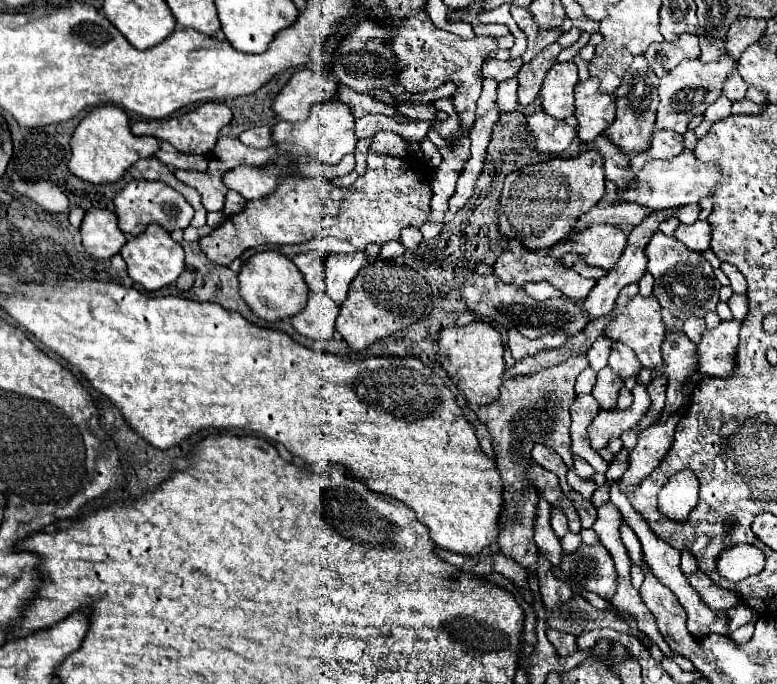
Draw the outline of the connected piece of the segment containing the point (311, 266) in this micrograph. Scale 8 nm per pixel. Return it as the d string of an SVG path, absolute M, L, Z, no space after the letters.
M311 251L311 253L303 253L303 255L297 255L293 259L293 263L299 267L299 271L303 273L307 285L309 285L309 291L311 293L325 293L325 283L323 283L323 261L325 261L325 255L327 253L317 253L317 251Z

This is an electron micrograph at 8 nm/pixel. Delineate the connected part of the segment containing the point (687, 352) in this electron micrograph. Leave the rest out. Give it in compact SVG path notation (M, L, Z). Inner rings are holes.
M666 328L665 334L666 337L661 347L663 365L657 369L641 369L637 377L637 383L641 385L647 385L657 375L665 375L669 379L667 403L665 403L665 411L659 417L659 421L667 419L669 413L679 411L683 407L681 383L687 375L691 375L697 369L696 344L682 330Z

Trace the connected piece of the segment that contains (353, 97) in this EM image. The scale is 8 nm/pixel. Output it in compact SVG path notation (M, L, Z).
M345 85L339 87L339 95L337 95L337 99L341 99L343 103L349 103L349 107L351 107L355 119L361 119L361 117L365 117L365 115L369 115L369 113L383 113L383 115L391 117L400 123L414 121L399 117L397 111L395 111L395 107L391 107L391 105L387 105L387 103L383 103L383 101L377 101L377 99L371 97L371 95L357 93L357 91L353 91L353 89L345 87Z

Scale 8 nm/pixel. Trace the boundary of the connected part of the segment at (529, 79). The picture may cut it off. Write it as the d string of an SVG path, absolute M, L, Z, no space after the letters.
M549 45L533 61L525 63L519 69L519 73L517 73L517 81L519 81L517 103L521 107L531 105L537 99L537 93L541 89L545 73L555 65L557 55L559 55L559 45Z

